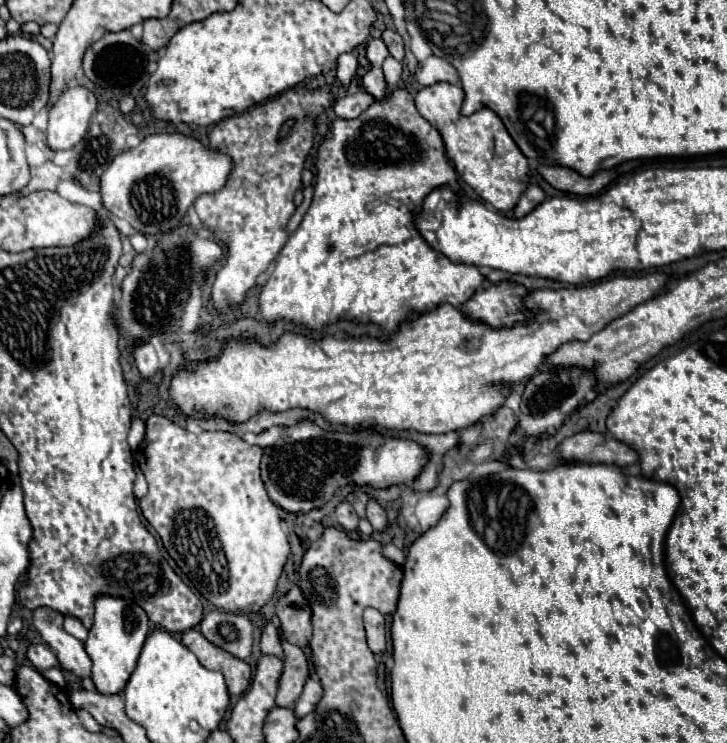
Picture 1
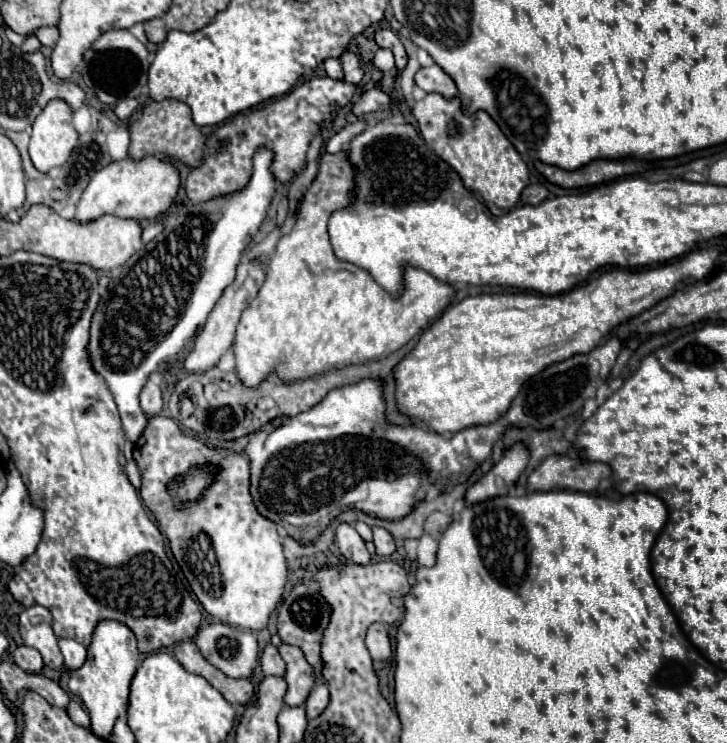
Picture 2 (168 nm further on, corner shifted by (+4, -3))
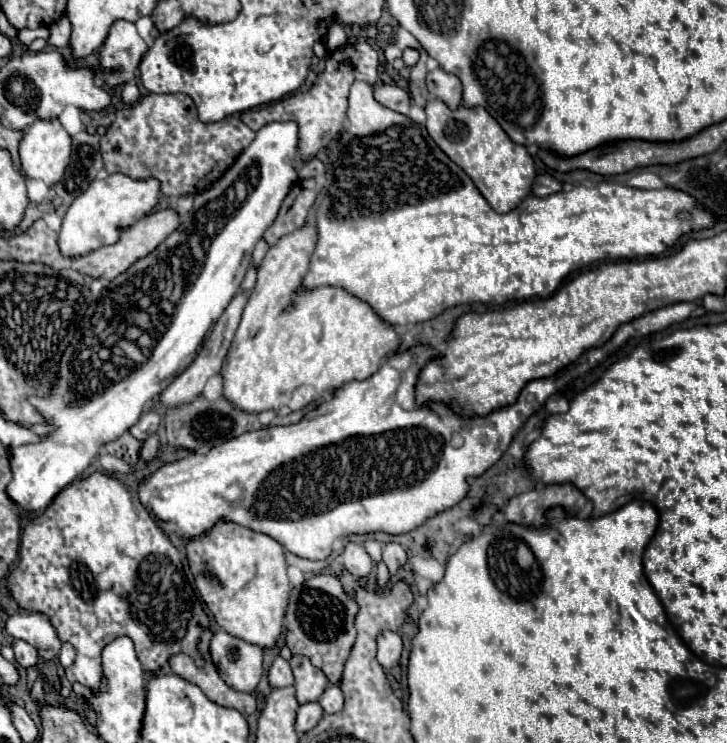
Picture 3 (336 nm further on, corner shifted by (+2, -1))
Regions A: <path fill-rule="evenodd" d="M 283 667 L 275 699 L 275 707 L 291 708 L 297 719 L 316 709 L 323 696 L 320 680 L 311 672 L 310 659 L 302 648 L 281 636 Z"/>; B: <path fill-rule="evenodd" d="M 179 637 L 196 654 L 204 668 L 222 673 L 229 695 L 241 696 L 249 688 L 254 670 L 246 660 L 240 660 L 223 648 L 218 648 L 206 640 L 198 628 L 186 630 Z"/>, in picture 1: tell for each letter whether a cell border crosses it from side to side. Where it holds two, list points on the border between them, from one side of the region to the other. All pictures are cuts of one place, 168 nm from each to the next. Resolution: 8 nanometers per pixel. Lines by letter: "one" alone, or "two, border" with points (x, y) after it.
A: two, border (310, 671), (301, 690), (292, 708)
B: one

